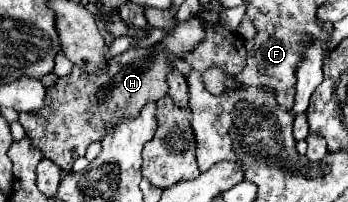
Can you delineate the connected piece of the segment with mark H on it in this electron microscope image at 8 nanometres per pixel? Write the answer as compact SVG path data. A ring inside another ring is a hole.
M193 16L187 22L175 26L175 30L151 48L127 50L107 62L105 72L87 72L73 66L71 74L59 78L55 86L47 88L47 98L41 110L19 114L27 136L35 146L43 150L45 158L51 158L61 170L69 172L71 164L85 156L91 142L103 138L109 126L123 118L135 118L147 102L157 102L167 94L167 74L173 70L167 62L169 56L179 56L191 52L195 44L203 40L203 18Z

